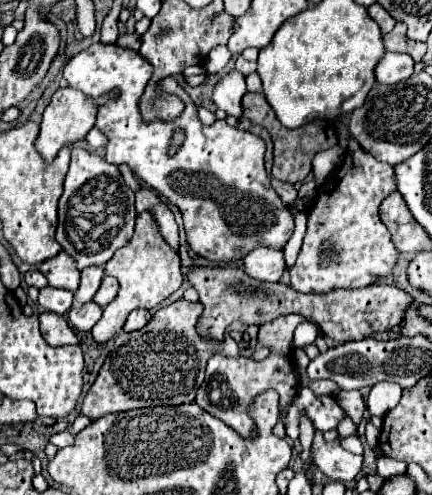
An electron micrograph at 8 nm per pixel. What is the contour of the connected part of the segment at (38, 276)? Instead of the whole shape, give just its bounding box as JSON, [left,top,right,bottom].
[24,270,48,288]

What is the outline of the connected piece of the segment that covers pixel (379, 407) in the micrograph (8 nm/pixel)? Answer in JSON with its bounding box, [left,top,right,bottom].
[366,382,402,418]

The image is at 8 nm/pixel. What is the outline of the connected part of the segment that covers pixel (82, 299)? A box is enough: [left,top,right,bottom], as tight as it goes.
[74,266,104,304]

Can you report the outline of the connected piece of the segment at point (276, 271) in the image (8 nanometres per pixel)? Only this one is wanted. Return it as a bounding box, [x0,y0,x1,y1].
[244,246,284,282]

